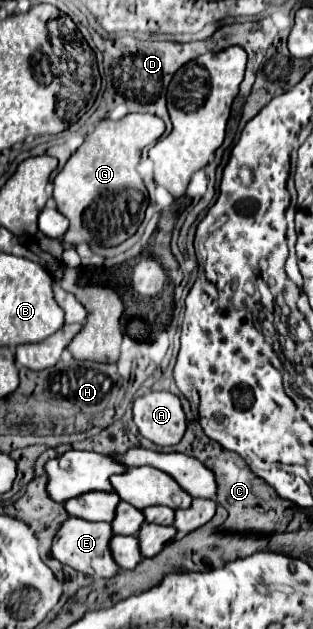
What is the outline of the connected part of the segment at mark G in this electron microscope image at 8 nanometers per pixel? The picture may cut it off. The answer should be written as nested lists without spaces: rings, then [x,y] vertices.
[[[126,114],[122,120],[98,122],[52,182],[58,212],[70,220],[64,242],[116,246],[138,230],[148,206],[148,190],[136,166],[142,148],[152,146],[162,134],[164,122],[152,114]]]

